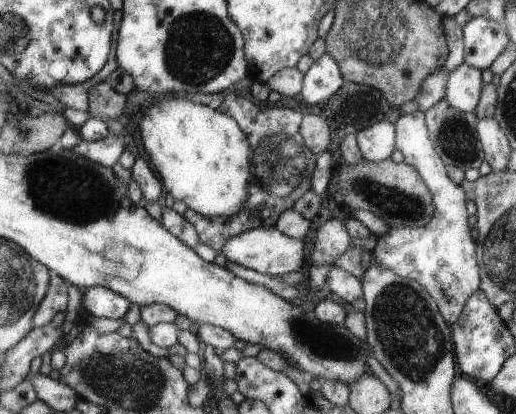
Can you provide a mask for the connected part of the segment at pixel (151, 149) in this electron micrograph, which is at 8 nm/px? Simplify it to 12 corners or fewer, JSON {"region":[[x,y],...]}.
{"region":[[150,104],[143,146],[175,200],[230,218],[256,181],[234,118]]}

